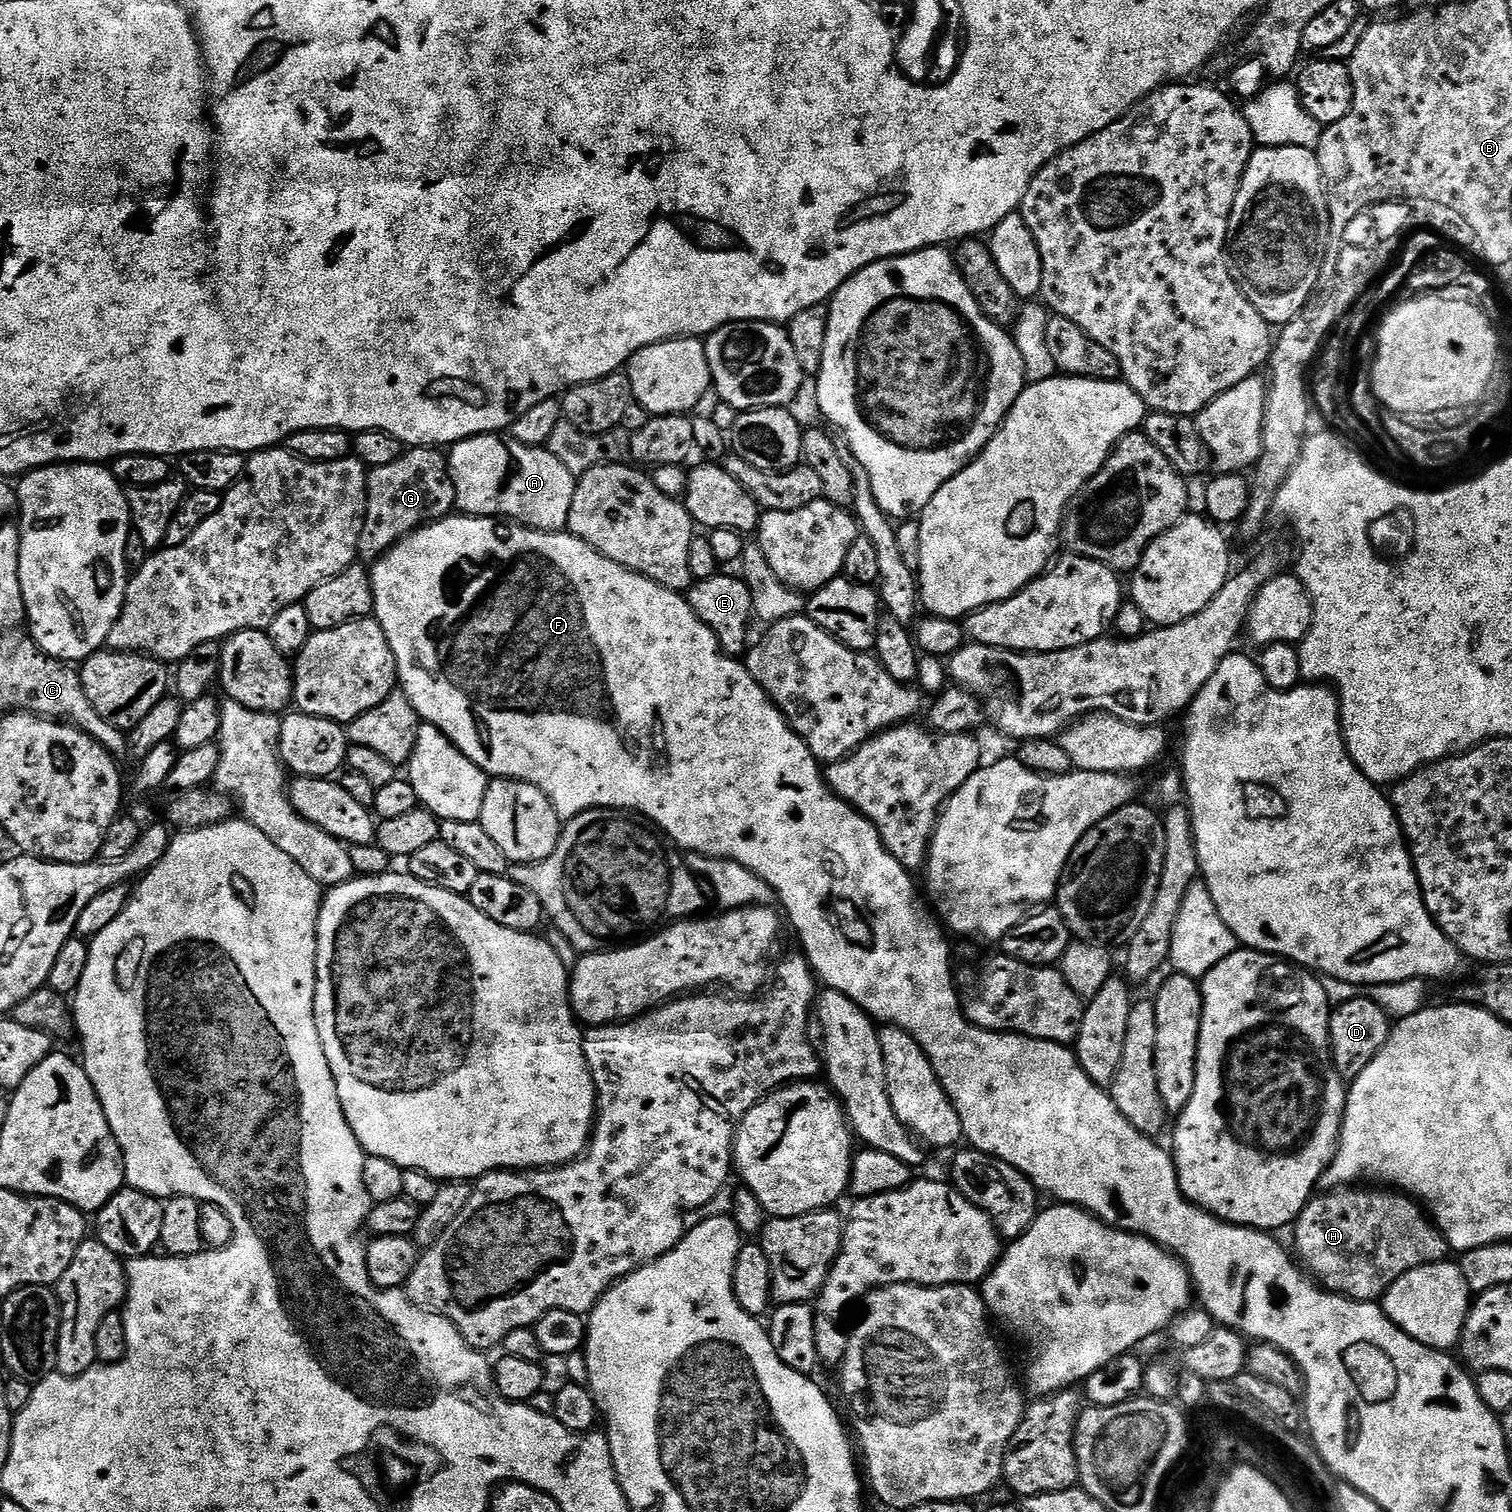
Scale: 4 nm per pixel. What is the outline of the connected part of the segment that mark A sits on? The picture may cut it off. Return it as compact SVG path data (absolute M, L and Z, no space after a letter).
M500 434L471 436L451 445L447 453L448 470L456 491L456 508L465 516L490 516L536 528L540 532L558 532L568 527L570 506L574 502L577 477L572 476L547 447L531 448Z

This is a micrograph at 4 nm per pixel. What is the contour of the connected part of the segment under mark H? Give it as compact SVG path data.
M1345 1186L1313 1195L1308 1205L1300 1211L1294 1225L1297 1252L1295 1255L1298 1260L1300 1255L1299 1263L1307 1269L1311 1279L1321 1289L1344 1296L1347 1300L1376 1302L1390 1286L1394 1286L1394 1282L1398 1282L1398 1278L1402 1278L1402 1274L1423 1264L1447 1261L1450 1249L1448 1239L1442 1235L1439 1228L1426 1215L1425 1209L1413 1197L1396 1190L1363 1192L1362 1189L1360 1186Z

